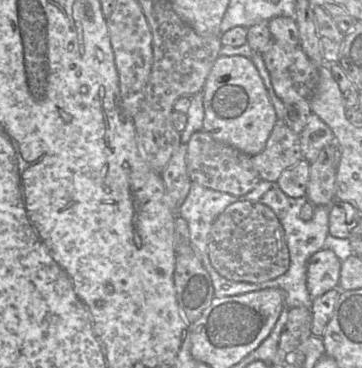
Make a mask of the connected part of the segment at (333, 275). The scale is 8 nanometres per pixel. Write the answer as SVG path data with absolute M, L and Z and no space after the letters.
M328 248L317 251L309 258L306 285L312 298L337 289L341 262L333 250Z

